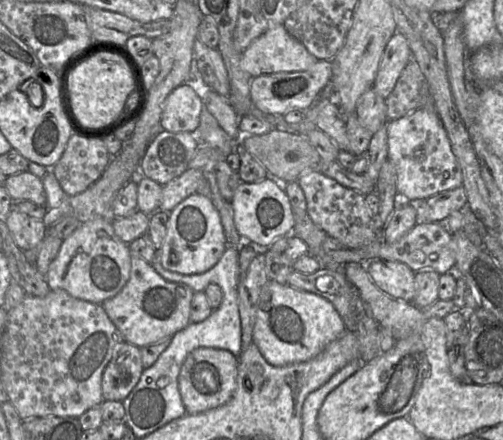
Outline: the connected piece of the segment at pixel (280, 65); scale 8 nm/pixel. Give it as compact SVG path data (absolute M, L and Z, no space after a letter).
M284 24L269 28L243 51L240 66L251 77L308 70L318 59L291 36Z

